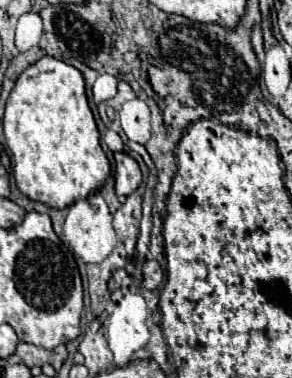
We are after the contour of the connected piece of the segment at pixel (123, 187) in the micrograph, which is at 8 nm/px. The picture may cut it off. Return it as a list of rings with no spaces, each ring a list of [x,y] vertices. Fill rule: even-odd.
[[[115,153],[115,193],[117,197],[131,195],[141,183],[141,169],[127,153]]]

